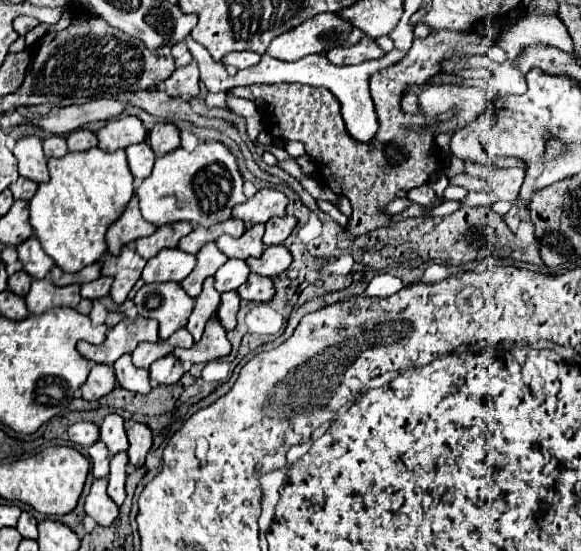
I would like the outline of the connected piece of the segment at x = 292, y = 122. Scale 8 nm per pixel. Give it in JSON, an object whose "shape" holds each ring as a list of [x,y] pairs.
{"shape":[[[442,29],[442,31],[430,33],[424,39],[416,37],[410,53],[400,63],[396,63],[396,65],[392,65],[388,69],[382,69],[380,73],[372,75],[370,93],[372,93],[372,99],[374,99],[374,105],[376,105],[376,115],[378,115],[378,125],[380,127],[378,127],[378,133],[372,137],[370,143],[352,143],[350,133],[344,127],[344,119],[342,119],[342,113],[340,113],[340,103],[336,101],[334,93],[330,93],[330,89],[308,87],[308,85],[302,85],[302,83],[272,83],[272,85],[238,87],[238,89],[234,89],[234,95],[244,97],[244,99],[264,99],[266,101],[266,111],[264,111],[266,129],[268,129],[268,133],[274,139],[278,139],[278,137],[280,139],[288,139],[288,141],[300,139],[300,141],[306,143],[308,155],[312,155],[318,161],[318,177],[320,177],[320,181],[324,185],[328,185],[336,195],[344,195],[344,197],[350,199],[350,203],[352,203],[352,215],[348,219],[346,233],[352,235],[352,237],[358,237],[358,235],[364,235],[364,233],[368,233],[372,229],[390,225],[392,223],[392,215],[384,213],[384,207],[390,201],[396,199],[398,191],[402,191],[402,189],[410,191],[414,187],[420,187],[420,185],[428,183],[430,173],[438,167],[438,157],[436,157],[434,141],[428,135],[420,137],[420,133],[404,133],[400,129],[400,125],[404,121],[412,121],[412,117],[406,115],[400,109],[400,99],[402,99],[404,87],[410,85],[410,83],[422,85],[428,77],[432,77],[432,75],[438,73],[438,67],[440,67],[440,63],[446,57],[486,55],[488,47],[490,47],[488,39],[480,37],[478,33],[468,33],[468,31],[444,31]]]}

